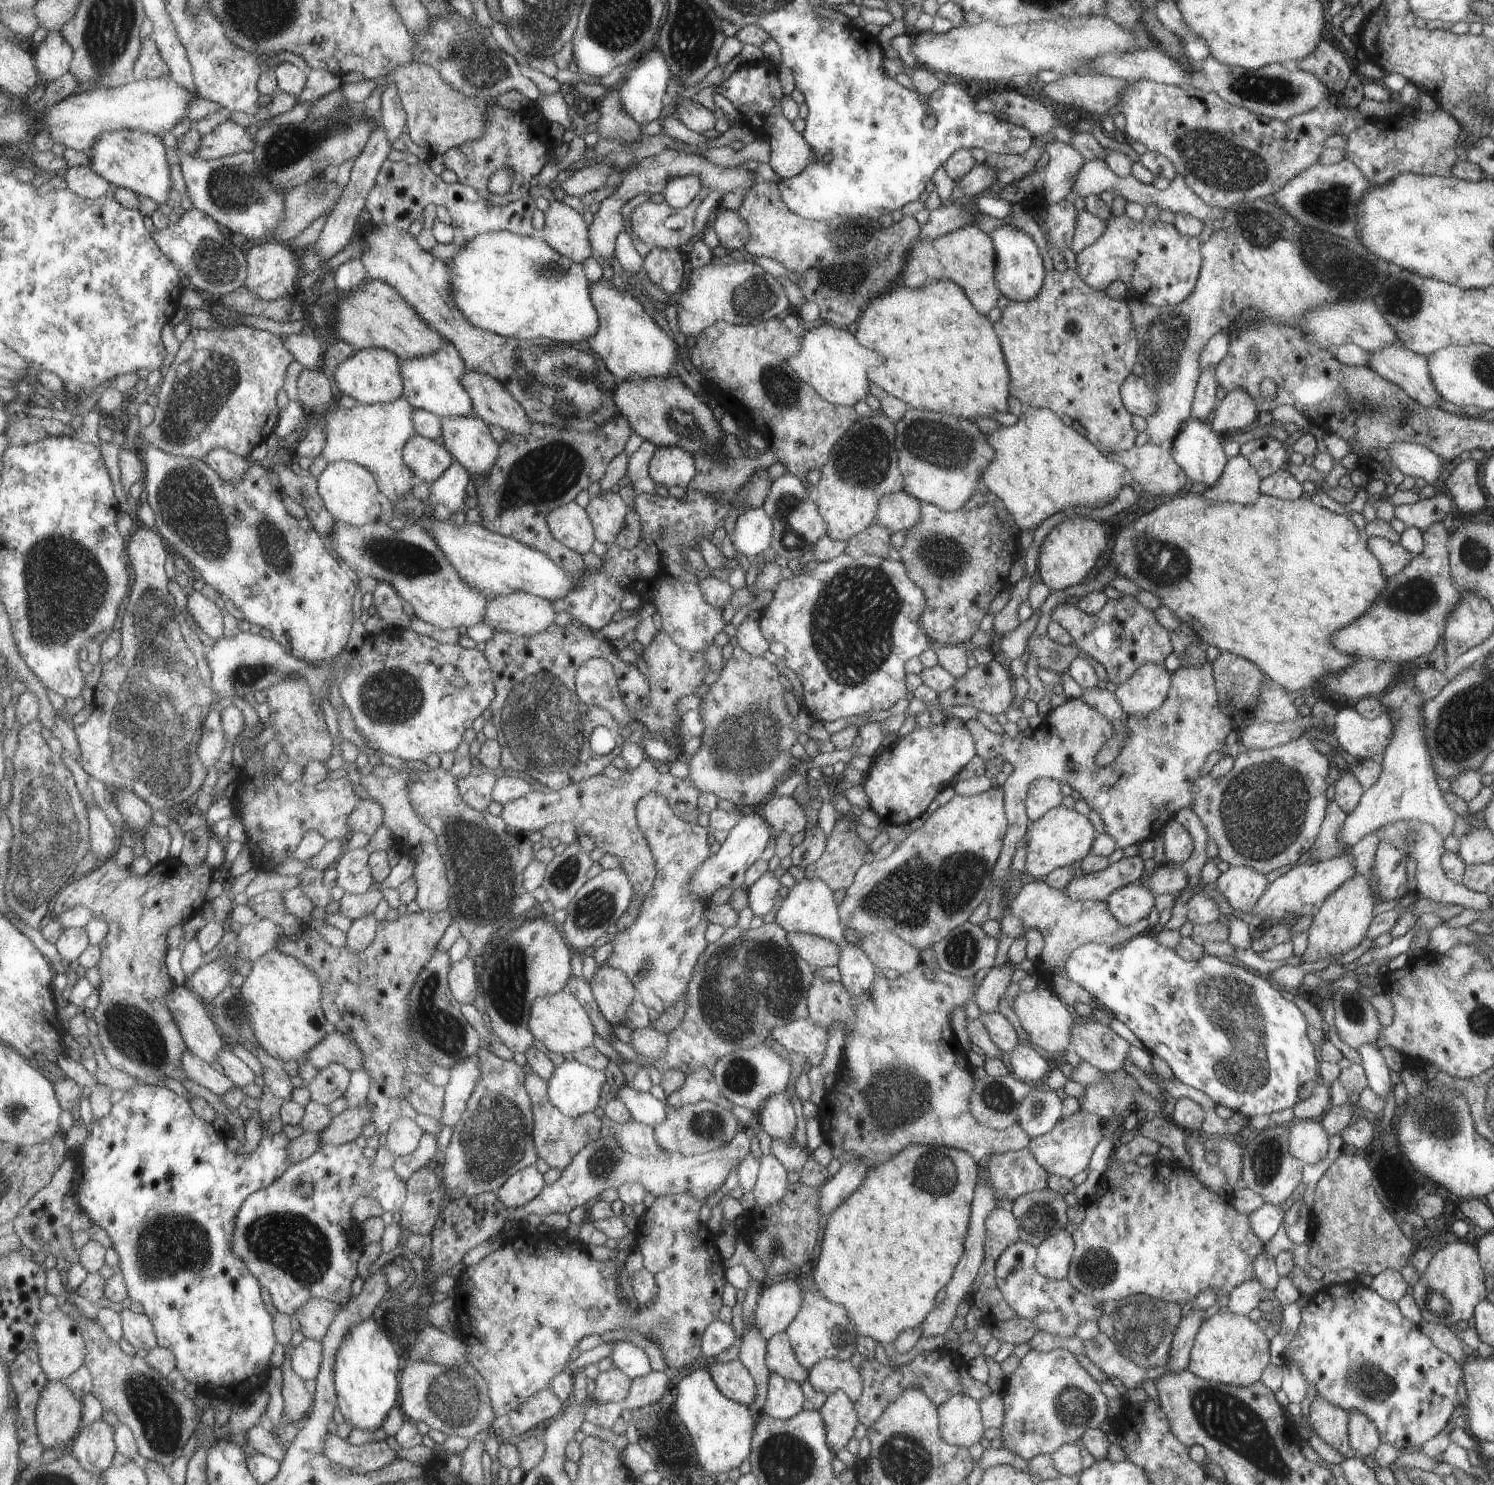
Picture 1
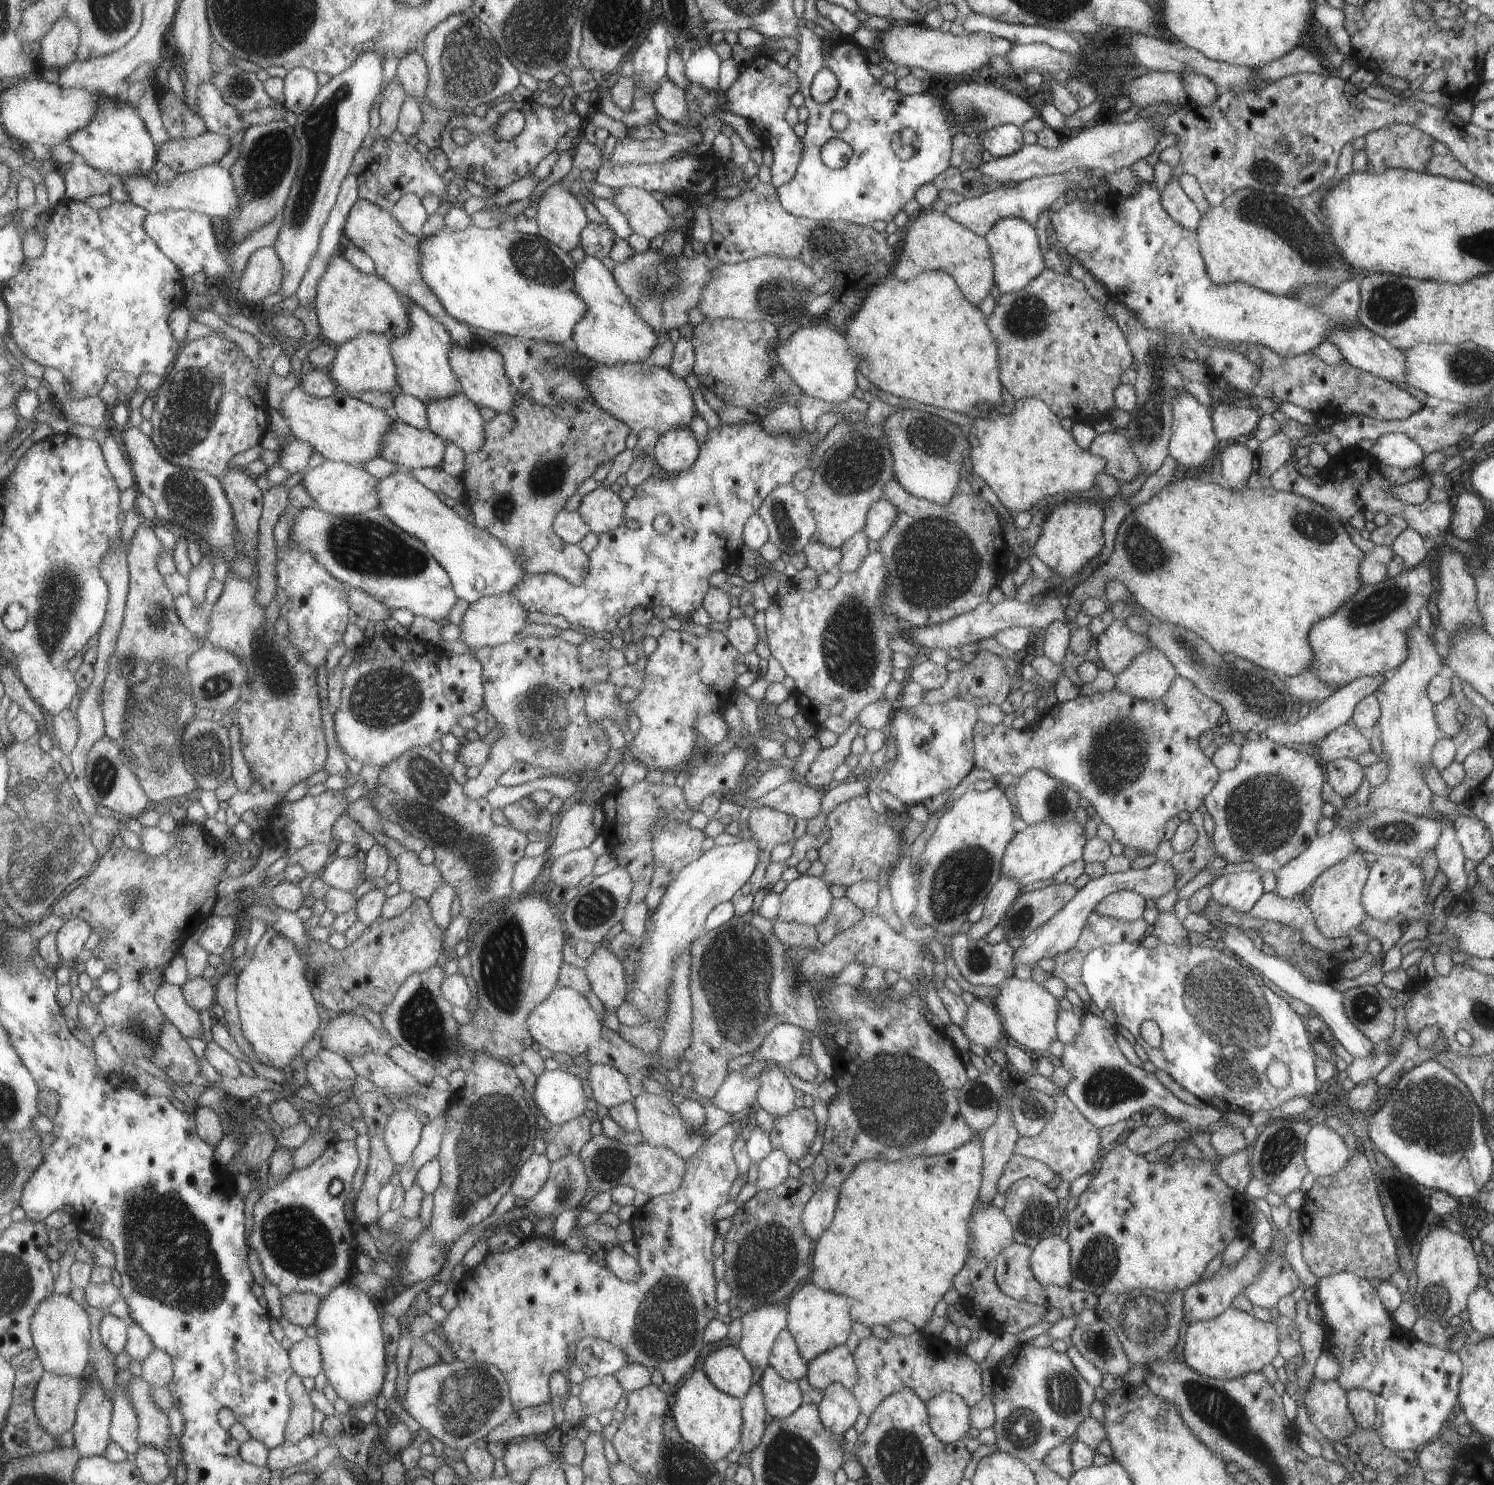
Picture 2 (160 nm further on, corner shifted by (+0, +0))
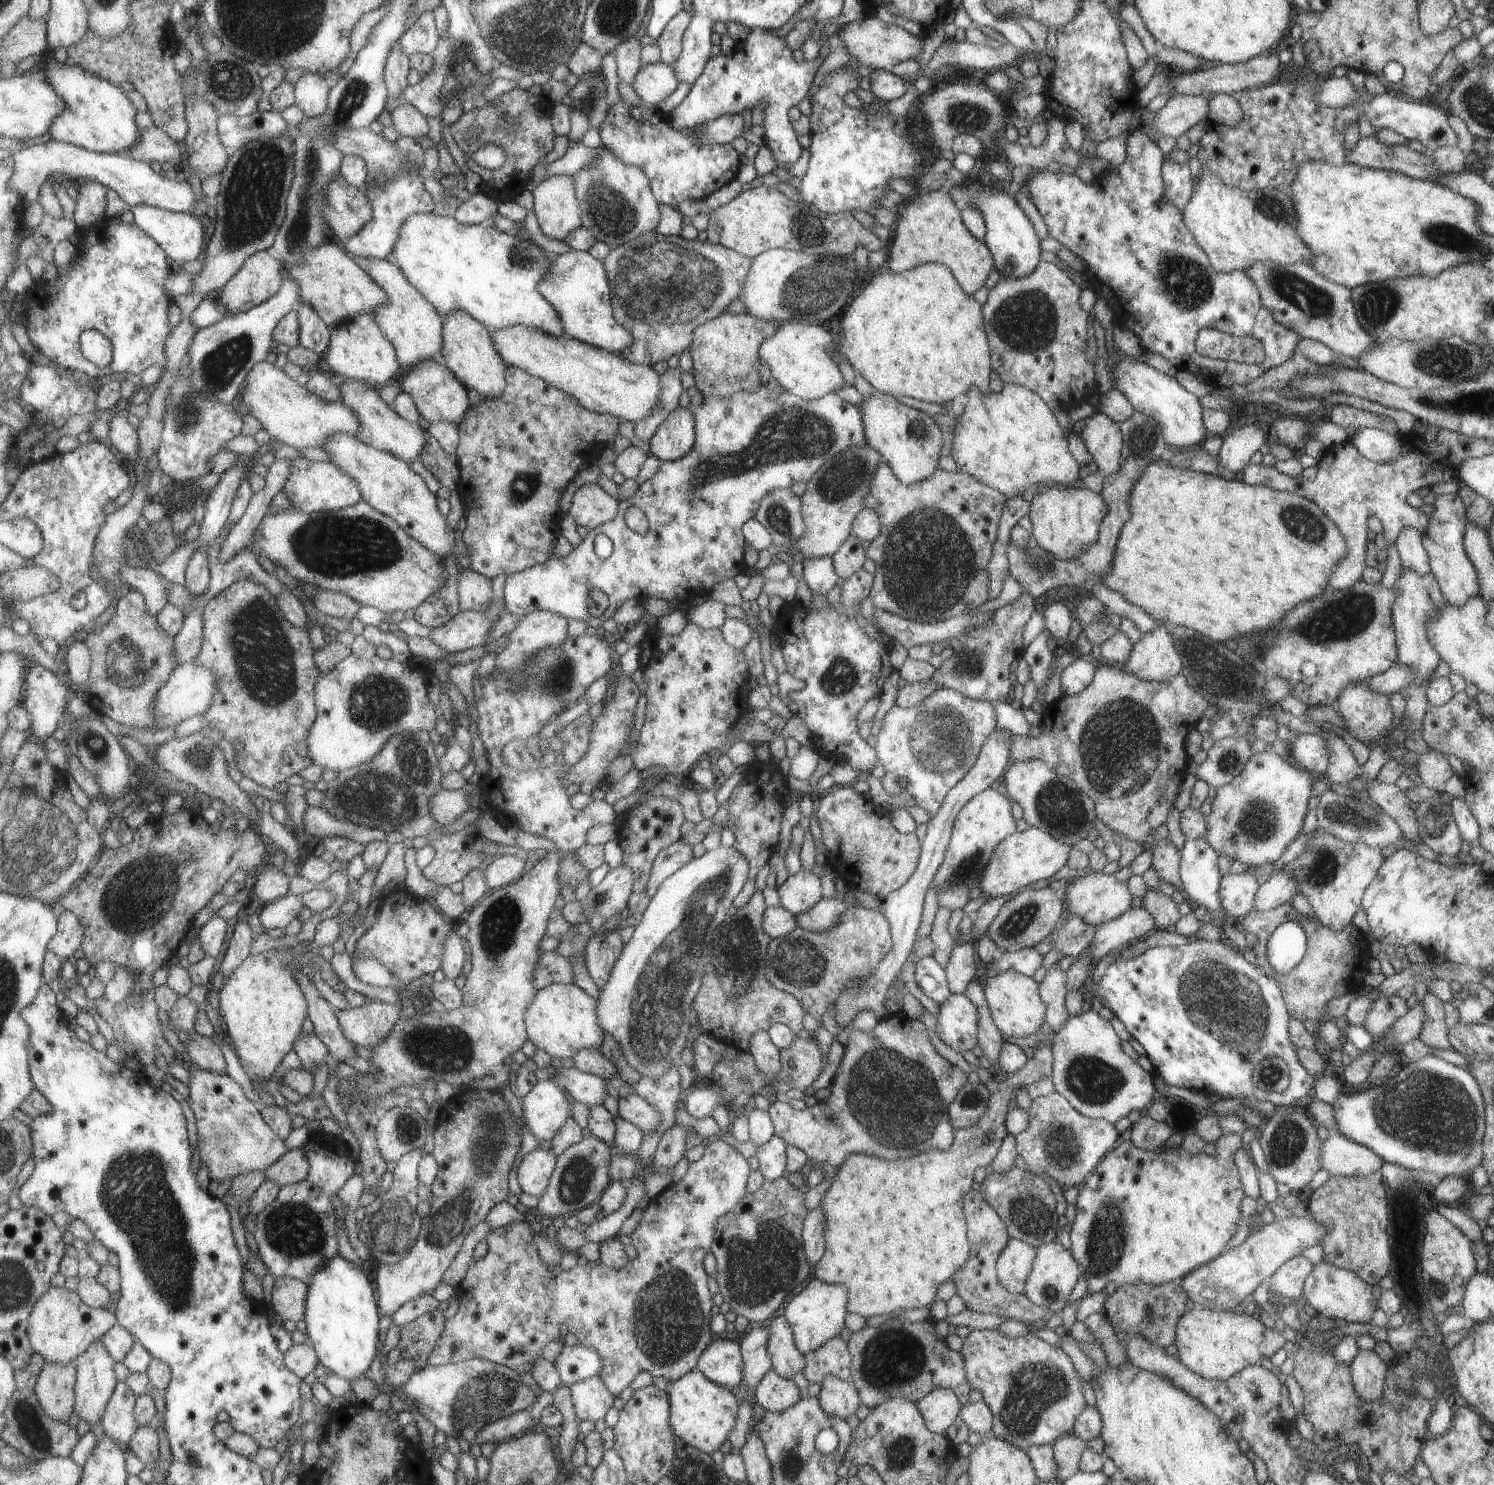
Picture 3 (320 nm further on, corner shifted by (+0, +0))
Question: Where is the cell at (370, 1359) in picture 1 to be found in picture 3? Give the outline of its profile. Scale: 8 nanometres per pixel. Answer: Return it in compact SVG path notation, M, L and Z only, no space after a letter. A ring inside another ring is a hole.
M337 1254L313 1272L307 1284L309 1292L305 1322L320 1362L330 1374L347 1381L363 1378L363 1374L371 1368L375 1355L379 1354L377 1344L381 1317L369 1276L359 1265Z

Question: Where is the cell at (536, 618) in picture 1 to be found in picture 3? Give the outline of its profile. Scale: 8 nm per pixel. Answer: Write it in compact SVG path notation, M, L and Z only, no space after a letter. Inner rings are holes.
M505 575L493 578L494 597L486 611L459 611L449 622L432 630L432 642L448 653L483 645L491 626L507 612L504 598L507 579ZM502 601L505 608L501 612Z

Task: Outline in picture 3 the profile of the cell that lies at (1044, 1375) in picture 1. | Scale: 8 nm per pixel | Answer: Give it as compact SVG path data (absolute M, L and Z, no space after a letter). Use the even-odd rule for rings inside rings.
M973 1329L963 1338L960 1351L969 1384L981 1392L992 1412L992 1427L985 1436L996 1436L1027 1450L1071 1432L1076 1416L1086 1404L1079 1388L1079 1375L1059 1346L1049 1345L1033 1331L1006 1338L995 1329Z

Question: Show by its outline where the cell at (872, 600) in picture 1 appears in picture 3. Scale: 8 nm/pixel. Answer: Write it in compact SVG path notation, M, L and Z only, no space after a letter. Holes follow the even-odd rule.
M857 569L851 576L848 576L842 589L842 600L839 608L829 605L827 609L809 610L800 607L798 603L784 602L782 612L776 618L773 635L781 642L780 651L785 662L785 672L791 674L793 678L803 682L803 688L787 693L787 696L794 701L797 706L796 714L801 722L807 726L810 736L810 752L813 757L825 758L834 764L849 764L853 770L860 775L869 773L877 764L873 748L869 748L863 739L857 736L857 713L859 709L869 700L869 698L881 695L881 686L885 678L892 672L893 668L889 664L889 650L887 647L877 644L868 638L857 625L853 618L853 610L857 602L862 602L872 587L875 576L867 573L863 569Z

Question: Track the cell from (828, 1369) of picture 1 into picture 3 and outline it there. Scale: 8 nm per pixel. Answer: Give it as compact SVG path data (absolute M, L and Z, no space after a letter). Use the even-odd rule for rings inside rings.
M839 1335L834 1336L815 1350L803 1354L804 1368L801 1374L809 1384L819 1385L827 1375L849 1381L849 1353Z

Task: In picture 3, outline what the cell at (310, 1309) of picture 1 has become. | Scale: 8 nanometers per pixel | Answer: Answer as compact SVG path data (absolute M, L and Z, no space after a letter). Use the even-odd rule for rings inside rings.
M290 1276L276 1278L273 1285L271 1305L283 1320L305 1321L308 1301L308 1284L305 1280Z

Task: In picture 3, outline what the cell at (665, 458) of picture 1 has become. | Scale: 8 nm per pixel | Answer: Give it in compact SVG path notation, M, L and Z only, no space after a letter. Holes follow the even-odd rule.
M677 405L649 440L649 452L659 460L671 462L690 451L695 442L695 413Z

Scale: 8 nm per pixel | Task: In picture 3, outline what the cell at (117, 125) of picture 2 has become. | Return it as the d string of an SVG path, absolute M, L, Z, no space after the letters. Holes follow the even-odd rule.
M50 51L44 55L41 57L46 68L45 80L66 101L66 107L54 118L54 124L48 130L53 138L93 152L117 154L139 142L141 130L136 121L137 108L119 84L113 84L81 65L62 64L53 58Z

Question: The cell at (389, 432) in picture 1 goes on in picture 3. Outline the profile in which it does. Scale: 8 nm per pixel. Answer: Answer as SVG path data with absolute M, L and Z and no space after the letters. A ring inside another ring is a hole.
M272 359L258 362L242 384L242 402L270 436L276 438L278 445L287 444L297 450L303 448L322 448L337 433L356 435L360 420L352 408L343 400L329 402L301 386L297 379L291 378L283 368L275 365Z

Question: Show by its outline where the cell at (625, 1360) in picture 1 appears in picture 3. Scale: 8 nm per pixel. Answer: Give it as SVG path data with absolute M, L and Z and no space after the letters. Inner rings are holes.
M581 1343L564 1345L554 1363L559 1369L563 1384L568 1387L604 1372L605 1369L605 1359L595 1349Z

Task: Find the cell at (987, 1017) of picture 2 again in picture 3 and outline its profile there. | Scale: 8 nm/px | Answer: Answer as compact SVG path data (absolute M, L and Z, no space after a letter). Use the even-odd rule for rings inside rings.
M951 993L938 1004L936 1034L941 1042L959 1052L977 1044L977 1009L965 996Z

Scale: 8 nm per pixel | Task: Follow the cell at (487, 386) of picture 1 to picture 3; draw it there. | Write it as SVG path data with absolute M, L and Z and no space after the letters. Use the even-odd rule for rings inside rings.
M451 311L444 319L442 360L455 376L468 388L475 390L481 398L495 398L505 390L508 365L497 352L492 339L492 330L467 311Z

